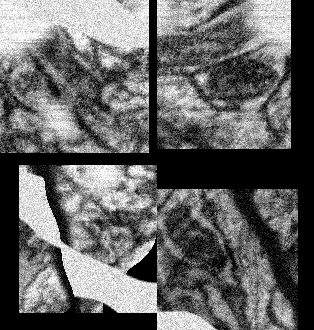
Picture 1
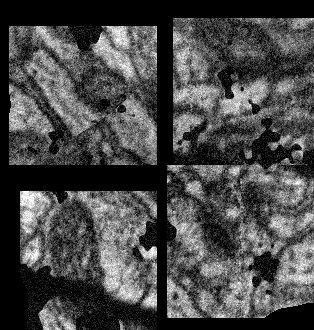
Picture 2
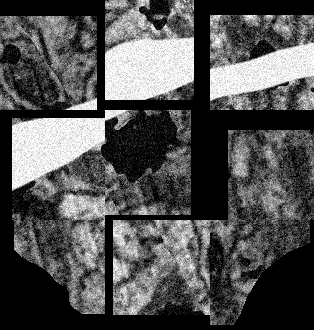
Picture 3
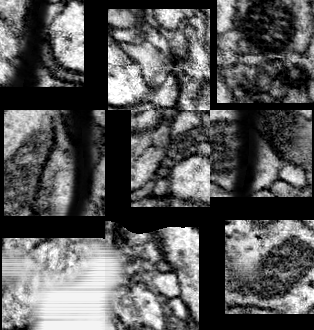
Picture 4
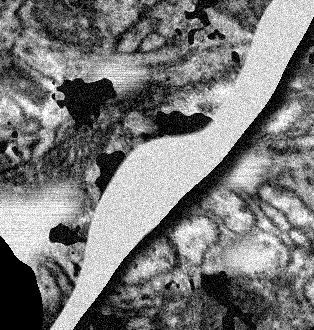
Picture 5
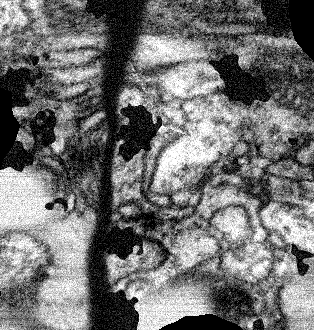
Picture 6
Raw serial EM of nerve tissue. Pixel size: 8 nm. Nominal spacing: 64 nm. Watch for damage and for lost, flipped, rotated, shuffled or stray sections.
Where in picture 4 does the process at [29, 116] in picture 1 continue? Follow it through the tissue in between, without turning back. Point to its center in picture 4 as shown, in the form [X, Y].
[197, 179]

